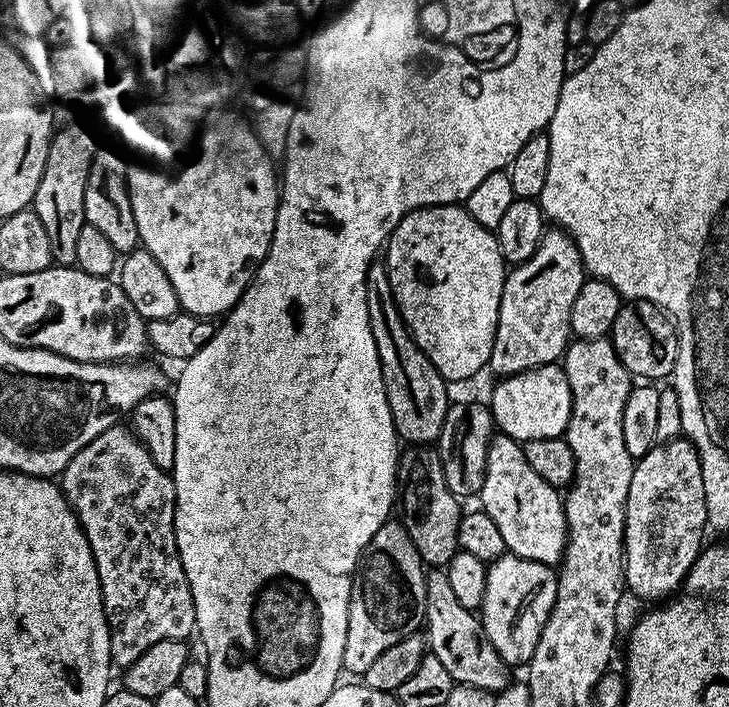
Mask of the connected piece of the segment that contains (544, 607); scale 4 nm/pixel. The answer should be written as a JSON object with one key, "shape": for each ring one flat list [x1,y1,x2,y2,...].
{"shape":[[505,554,488,564,486,594,478,615,486,638,509,666,527,665,556,601,557,573,549,565]]}

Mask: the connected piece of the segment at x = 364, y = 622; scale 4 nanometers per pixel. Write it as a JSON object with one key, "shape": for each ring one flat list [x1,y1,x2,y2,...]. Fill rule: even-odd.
{"shape":[[384,524,378,534,370,538,352,576,346,650,342,650,345,673,353,672,356,675,353,677,363,677,364,672,370,670,370,665,377,660,378,654,390,650,394,642,402,642,402,638,421,631,426,610,425,575,426,565,403,524]]}

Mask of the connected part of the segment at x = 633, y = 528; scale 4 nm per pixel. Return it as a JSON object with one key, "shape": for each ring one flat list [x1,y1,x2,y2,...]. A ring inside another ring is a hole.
{"shape":[[677,438,651,448,635,463,627,495,624,580,631,595,649,604,671,597,700,557,707,522,702,466,692,441]]}

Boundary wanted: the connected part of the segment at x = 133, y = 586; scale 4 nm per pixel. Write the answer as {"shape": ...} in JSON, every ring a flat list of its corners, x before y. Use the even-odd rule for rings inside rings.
{"shape":[[110,427,82,446,82,450,70,458,60,473,58,483,90,542,94,566,98,566,98,582,102,586,112,663,123,670,138,662,138,658,142,658,142,654,146,654,154,642,187,641,188,635,193,635,196,627,196,611,176,545,176,487,172,477,157,466,154,458,150,458,146,446,132,433,131,427,120,427]]}

